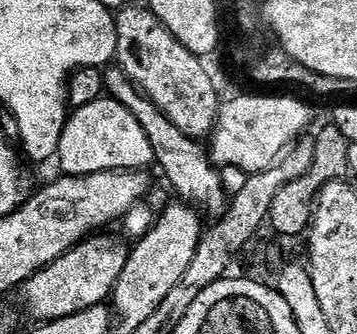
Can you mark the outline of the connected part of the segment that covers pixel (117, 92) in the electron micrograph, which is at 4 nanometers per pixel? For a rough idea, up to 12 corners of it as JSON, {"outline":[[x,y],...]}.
{"outline":[[121,68],[105,93],[144,128],[177,197],[226,213],[219,167]]}

